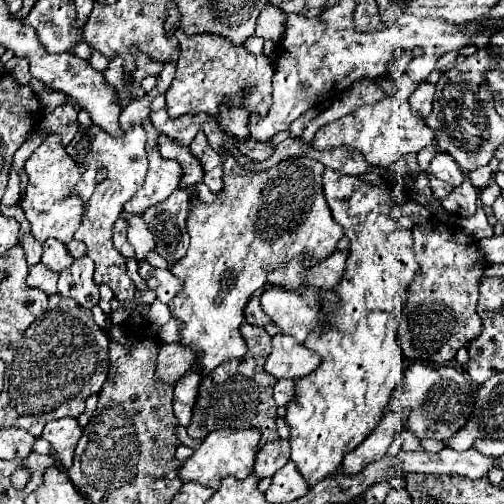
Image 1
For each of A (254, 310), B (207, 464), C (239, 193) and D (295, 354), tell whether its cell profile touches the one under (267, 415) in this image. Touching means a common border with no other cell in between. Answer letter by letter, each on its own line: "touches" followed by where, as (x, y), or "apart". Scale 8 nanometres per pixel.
A: touches (254, 325)
B: touches (237, 429)
C: touches (233, 358)
D: touches (266, 360)

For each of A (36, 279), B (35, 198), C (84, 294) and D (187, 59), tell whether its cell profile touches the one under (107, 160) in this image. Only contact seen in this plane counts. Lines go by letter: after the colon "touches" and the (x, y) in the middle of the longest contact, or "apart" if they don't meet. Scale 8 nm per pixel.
A: apart
B: touches (78, 197)
C: touches (93, 270)
D: touches (172, 80)

